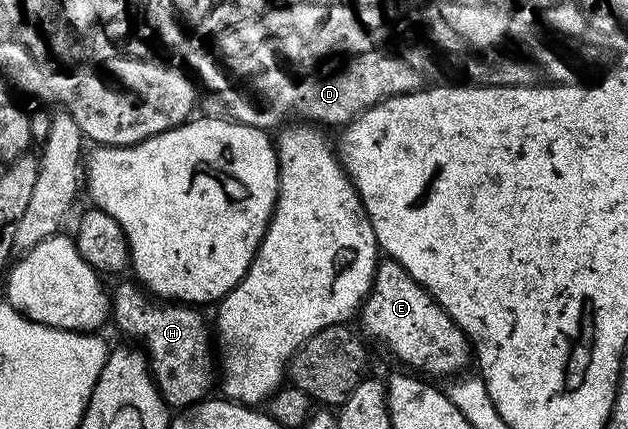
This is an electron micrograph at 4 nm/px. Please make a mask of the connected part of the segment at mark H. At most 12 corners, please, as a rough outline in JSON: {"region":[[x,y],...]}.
{"region":[[140,285],[111,290],[111,322],[147,355],[170,408],[215,386],[200,309]]}

